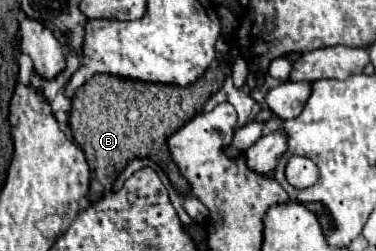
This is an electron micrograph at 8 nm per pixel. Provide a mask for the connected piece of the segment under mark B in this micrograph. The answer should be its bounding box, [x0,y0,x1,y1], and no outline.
[69,66,229,202]

